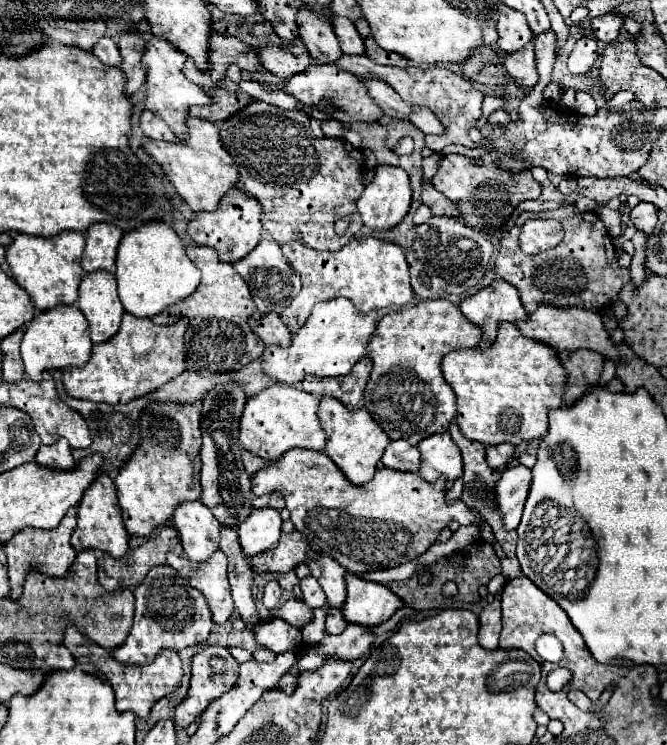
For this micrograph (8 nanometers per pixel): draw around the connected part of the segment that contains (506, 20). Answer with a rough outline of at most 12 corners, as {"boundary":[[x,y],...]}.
{"boundary":[[496,3],[500,33],[504,53],[518,51],[534,35],[516,9]]}

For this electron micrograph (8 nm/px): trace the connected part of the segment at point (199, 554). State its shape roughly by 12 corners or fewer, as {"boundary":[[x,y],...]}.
{"boundary":[[200,499],[176,505],[184,555],[200,563],[218,549],[220,523]]}

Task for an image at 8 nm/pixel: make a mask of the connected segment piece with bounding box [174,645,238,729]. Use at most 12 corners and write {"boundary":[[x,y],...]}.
{"boundary":[[208,645],[192,657],[176,729],[190,725],[236,683],[238,661]]}

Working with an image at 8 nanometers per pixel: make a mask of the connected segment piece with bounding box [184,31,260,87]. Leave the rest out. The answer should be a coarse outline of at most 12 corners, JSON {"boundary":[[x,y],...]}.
{"boundary":[[212,31],[208,69],[184,75],[200,87],[216,85],[230,63],[260,69],[250,45]]}

